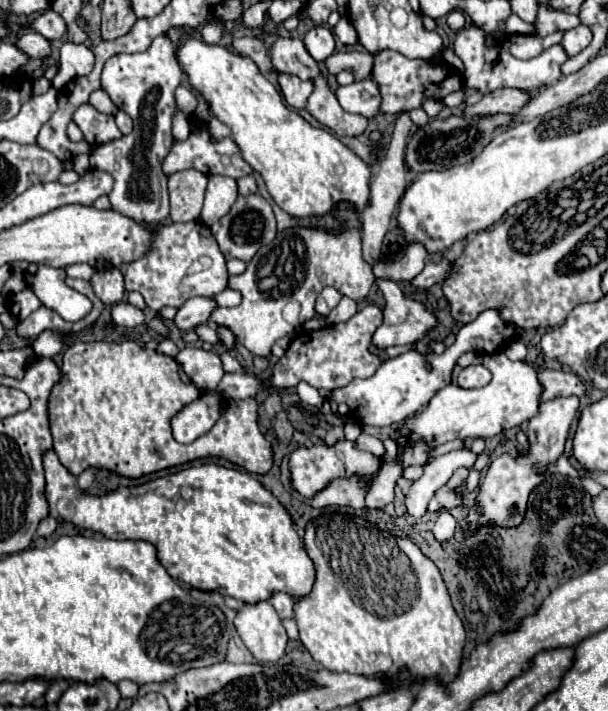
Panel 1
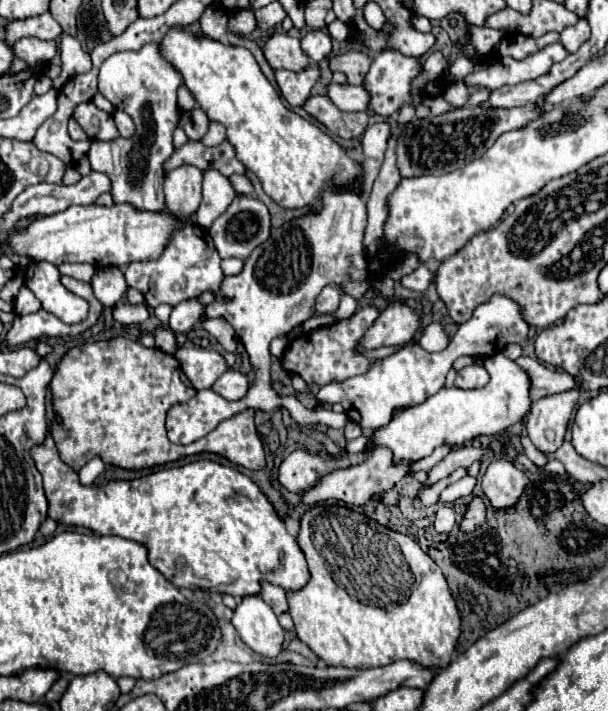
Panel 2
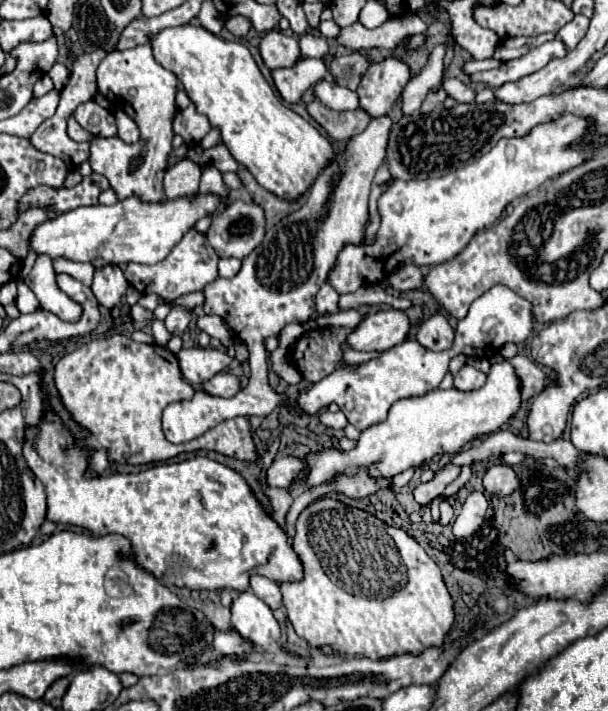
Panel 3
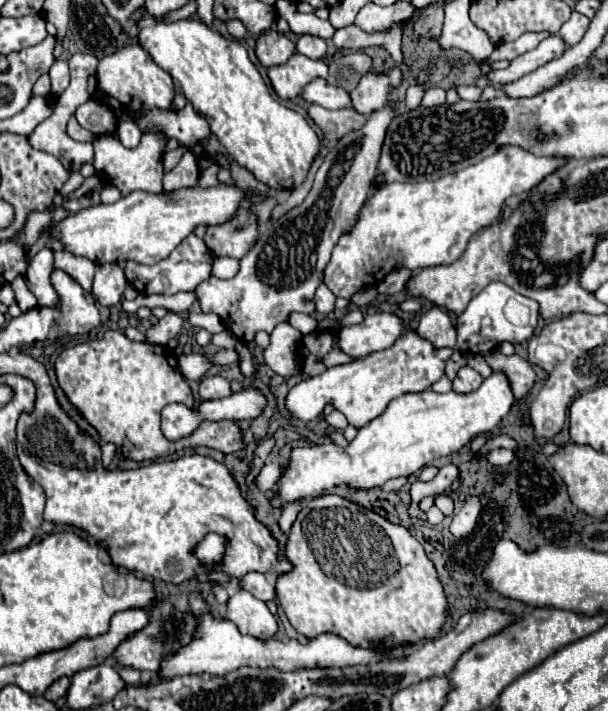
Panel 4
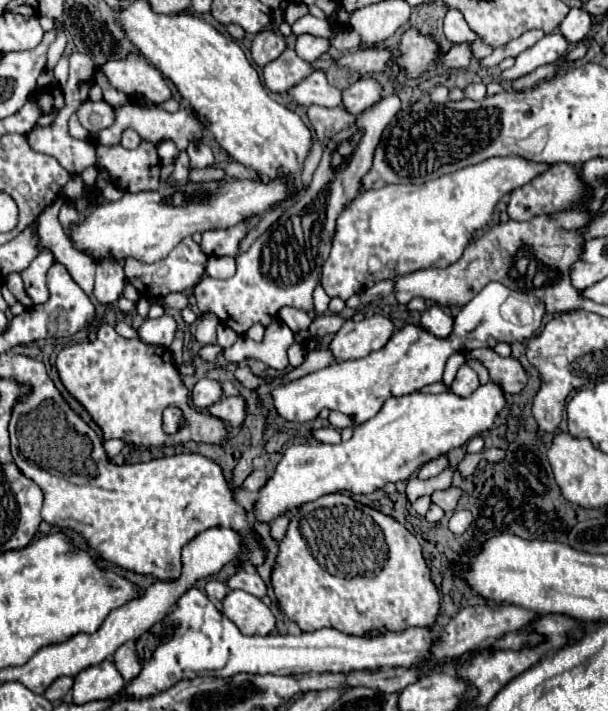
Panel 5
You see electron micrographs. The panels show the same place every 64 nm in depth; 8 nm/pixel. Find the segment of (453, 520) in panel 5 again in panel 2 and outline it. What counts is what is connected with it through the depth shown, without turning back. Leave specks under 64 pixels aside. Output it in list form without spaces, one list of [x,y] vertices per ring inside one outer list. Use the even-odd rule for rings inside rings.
[[[474,496],[472,502],[468,504],[466,514],[460,520],[458,528],[460,528],[460,532],[474,532],[478,526],[482,526],[484,520],[486,520],[486,504],[480,496]]]

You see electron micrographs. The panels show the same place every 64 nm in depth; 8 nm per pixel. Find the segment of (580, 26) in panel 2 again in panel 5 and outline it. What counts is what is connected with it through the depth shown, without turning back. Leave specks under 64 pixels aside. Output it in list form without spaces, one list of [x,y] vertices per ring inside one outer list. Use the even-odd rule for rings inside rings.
[[[570,8],[570,12],[560,24],[560,32],[568,42],[580,42],[590,32],[590,26],[592,26],[592,16],[588,12],[584,12],[582,8]]]

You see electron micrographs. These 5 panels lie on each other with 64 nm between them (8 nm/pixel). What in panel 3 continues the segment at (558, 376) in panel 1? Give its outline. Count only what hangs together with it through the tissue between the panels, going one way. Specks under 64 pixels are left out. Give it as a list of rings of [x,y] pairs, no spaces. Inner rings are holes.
[[[514,356],[514,358],[508,358],[508,362],[514,366],[514,372],[520,380],[520,396],[522,400],[528,400],[532,398],[534,394],[542,392],[552,380],[538,368],[536,362],[532,362],[532,358],[528,356]]]

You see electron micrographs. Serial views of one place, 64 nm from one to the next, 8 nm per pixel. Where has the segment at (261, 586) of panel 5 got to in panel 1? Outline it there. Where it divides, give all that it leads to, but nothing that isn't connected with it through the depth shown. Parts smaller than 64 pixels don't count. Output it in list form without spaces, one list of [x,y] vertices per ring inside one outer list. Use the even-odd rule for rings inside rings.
[[[274,592],[274,594],[268,598],[268,602],[276,608],[276,612],[278,612],[280,618],[292,618],[292,616],[294,616],[294,610],[292,610],[294,600],[292,600],[292,596],[288,596],[288,594],[284,594],[284,592]]]

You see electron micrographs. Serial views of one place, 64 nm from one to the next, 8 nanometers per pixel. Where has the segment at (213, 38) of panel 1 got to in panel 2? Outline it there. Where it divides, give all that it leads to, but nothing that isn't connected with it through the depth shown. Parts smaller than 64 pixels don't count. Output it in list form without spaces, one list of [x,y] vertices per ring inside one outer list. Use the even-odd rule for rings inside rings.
[[[208,6],[204,10],[204,14],[200,16],[200,26],[202,26],[202,32],[208,36],[208,38],[216,38],[220,40],[222,34],[228,30],[226,26],[228,22],[228,14],[224,14],[220,8],[216,6]]]

